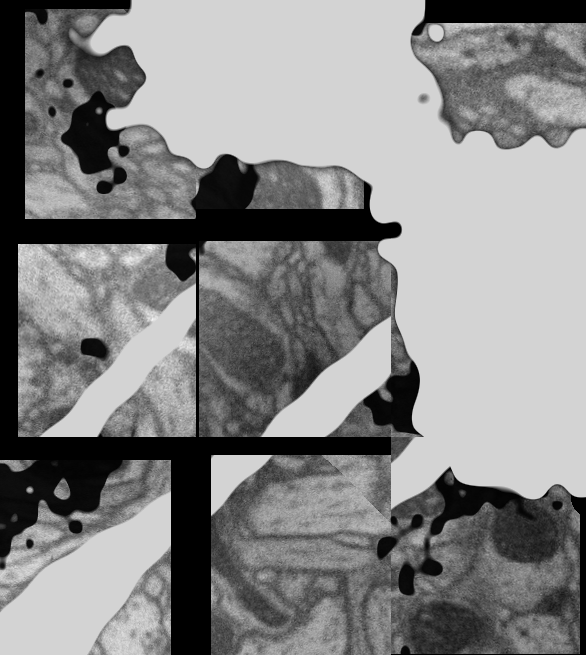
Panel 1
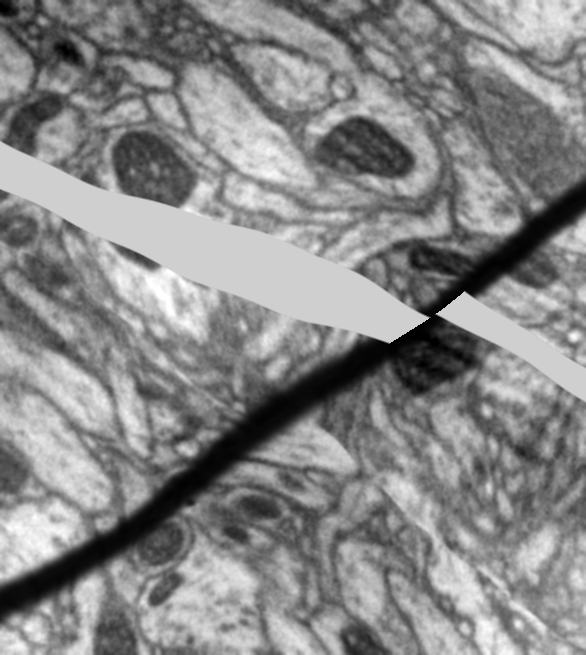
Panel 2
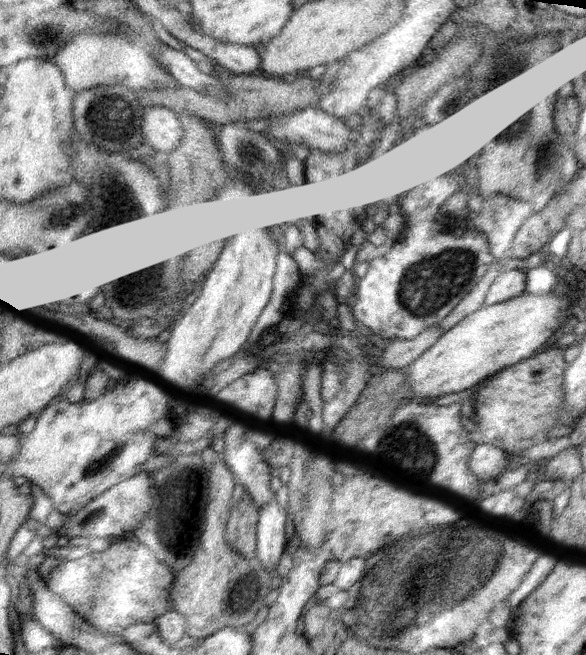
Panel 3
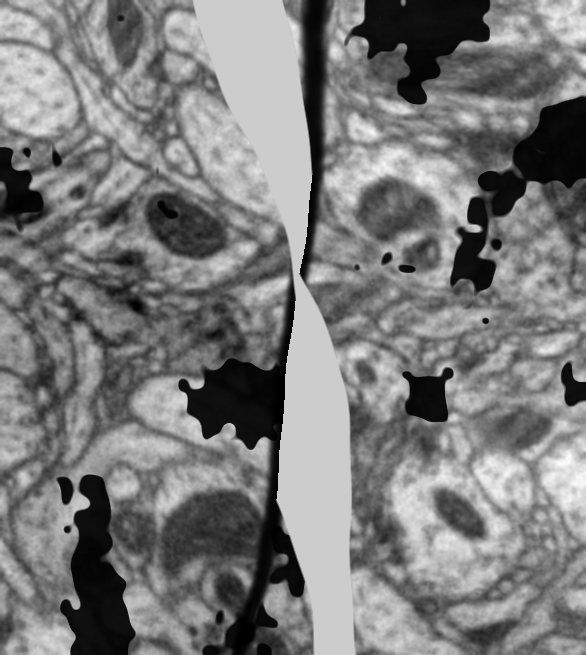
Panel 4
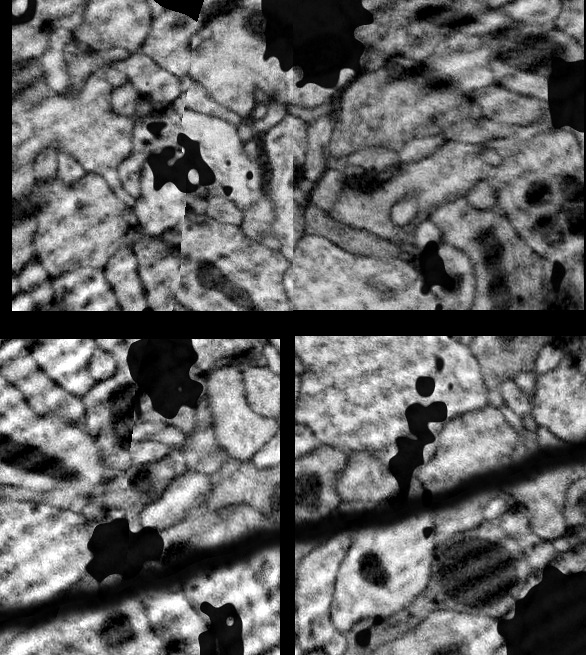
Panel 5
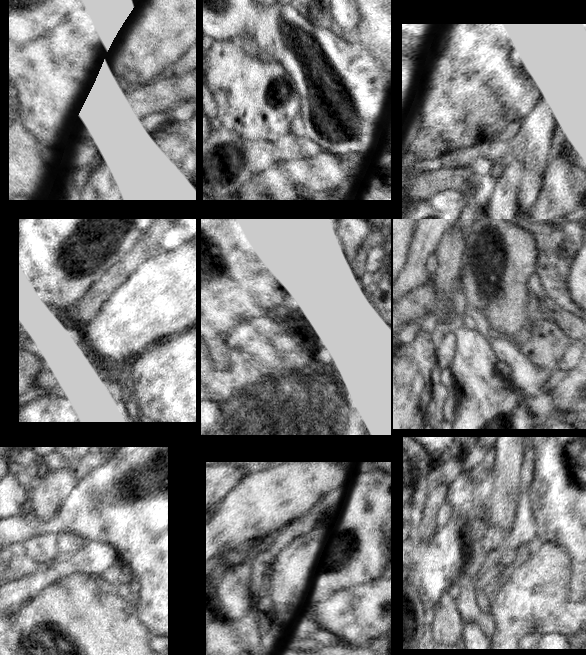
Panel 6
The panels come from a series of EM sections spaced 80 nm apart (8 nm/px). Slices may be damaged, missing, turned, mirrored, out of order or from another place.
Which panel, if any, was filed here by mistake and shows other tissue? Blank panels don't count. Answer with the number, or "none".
5

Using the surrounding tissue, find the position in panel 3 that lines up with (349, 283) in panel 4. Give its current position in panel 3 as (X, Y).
(340, 397)

